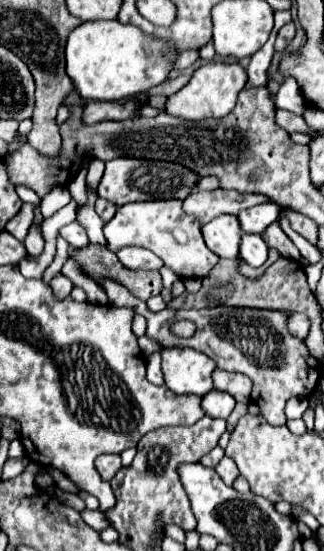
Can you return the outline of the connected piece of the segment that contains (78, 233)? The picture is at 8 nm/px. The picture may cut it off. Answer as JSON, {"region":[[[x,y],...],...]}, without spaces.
{"region":[[[79,222],[67,224],[65,228],[59,230],[59,234],[61,234],[61,238],[65,238],[67,244],[73,246],[73,248],[81,248],[81,246],[89,244],[89,238],[87,238],[87,234],[85,234],[85,230],[81,228]]]}

